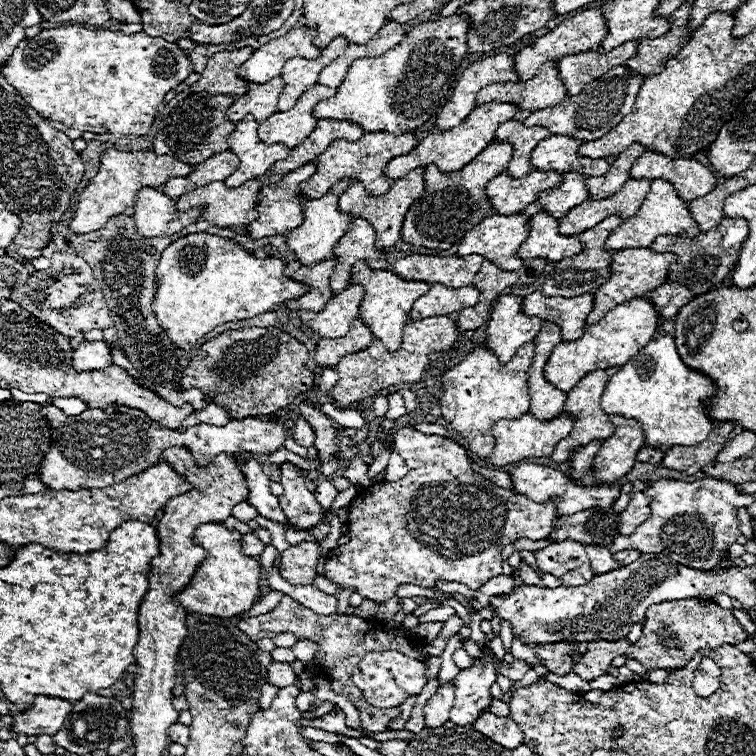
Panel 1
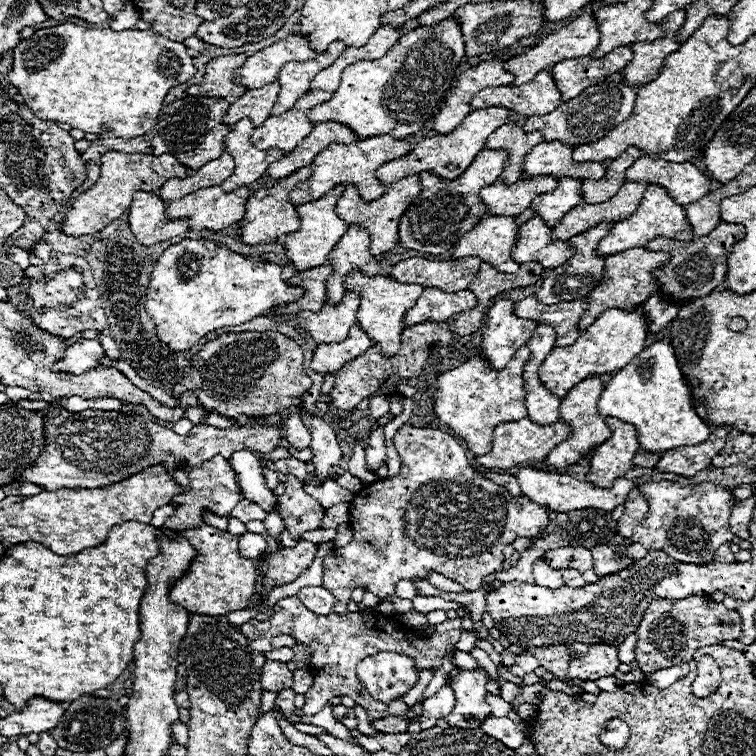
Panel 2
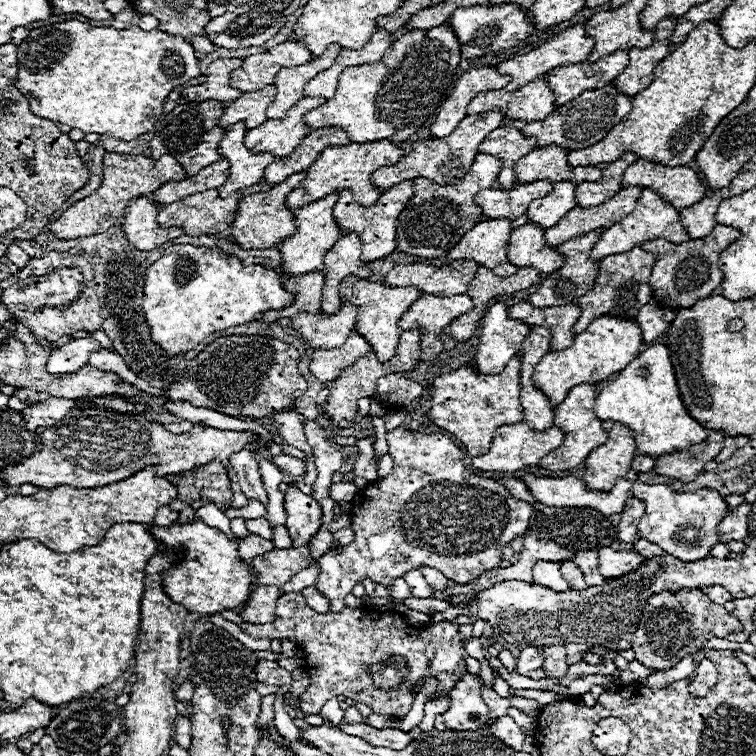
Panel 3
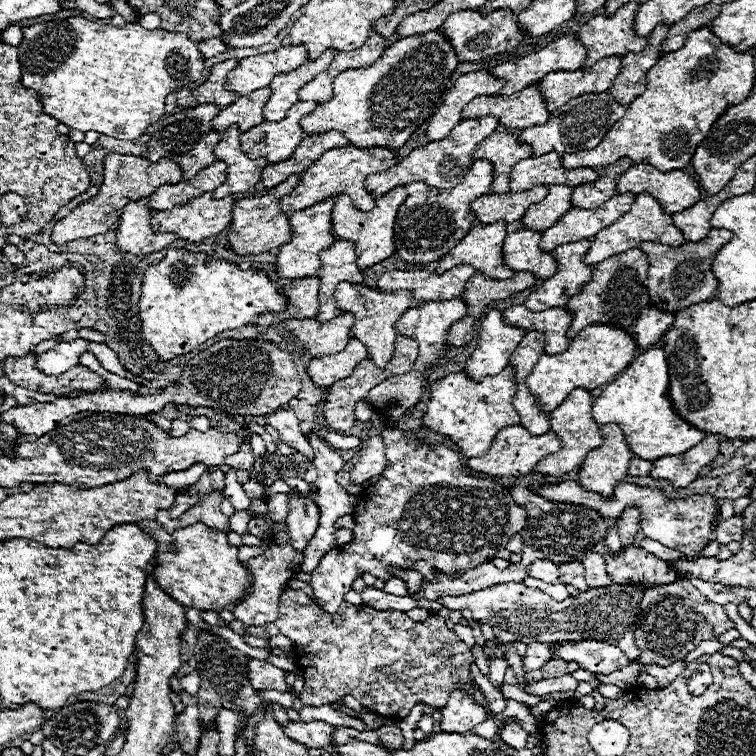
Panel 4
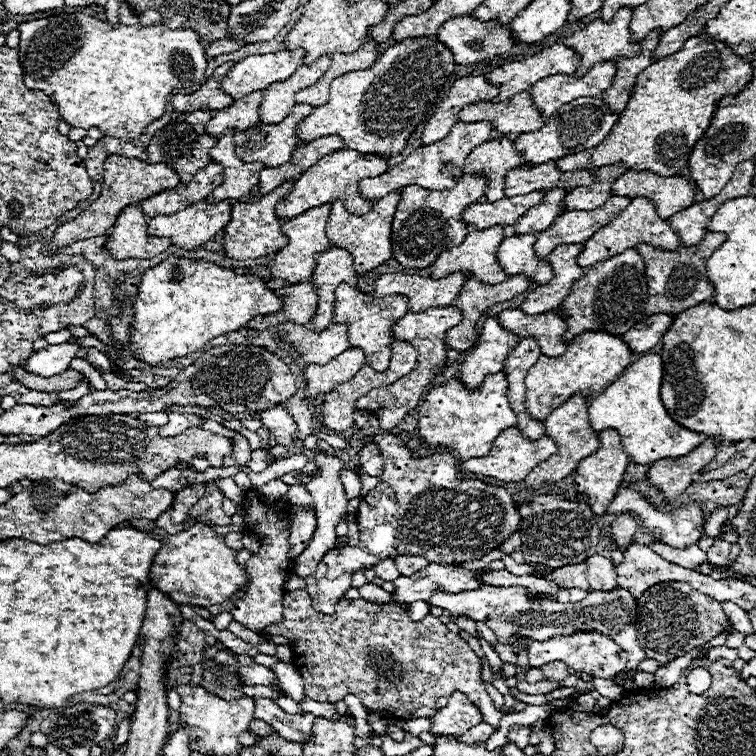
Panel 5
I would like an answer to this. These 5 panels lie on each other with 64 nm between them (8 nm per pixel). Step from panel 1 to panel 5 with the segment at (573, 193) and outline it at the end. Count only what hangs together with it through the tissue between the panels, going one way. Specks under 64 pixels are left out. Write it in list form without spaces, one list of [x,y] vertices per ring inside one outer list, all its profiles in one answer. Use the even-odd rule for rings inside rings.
[[[548,190],[544,192],[544,198],[540,204],[532,206],[514,226],[514,234],[536,234],[552,226],[552,222],[564,212],[560,202],[568,194],[568,190]]]

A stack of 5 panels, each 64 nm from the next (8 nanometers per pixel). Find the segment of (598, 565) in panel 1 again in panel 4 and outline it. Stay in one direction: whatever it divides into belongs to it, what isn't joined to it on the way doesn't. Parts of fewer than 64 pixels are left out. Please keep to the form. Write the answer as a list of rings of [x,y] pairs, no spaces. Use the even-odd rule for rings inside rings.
[[[628,546],[620,556],[604,554],[604,558],[608,560],[608,576],[622,586],[636,584],[640,590],[646,590],[656,584],[678,582],[680,578],[676,568],[638,546]]]

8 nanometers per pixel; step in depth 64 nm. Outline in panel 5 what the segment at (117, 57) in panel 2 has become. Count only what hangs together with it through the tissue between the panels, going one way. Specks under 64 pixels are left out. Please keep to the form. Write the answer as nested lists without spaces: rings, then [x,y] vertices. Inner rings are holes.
[[[72,12],[20,22],[18,32],[18,52],[26,86],[48,94],[58,104],[60,118],[72,128],[90,130],[92,126],[96,126],[112,138],[138,138],[150,122],[164,114],[166,96],[172,90],[202,84],[208,66],[206,50],[200,44],[200,36],[192,28],[172,30],[166,24],[122,26],[102,22],[96,16],[88,16],[84,12]]]

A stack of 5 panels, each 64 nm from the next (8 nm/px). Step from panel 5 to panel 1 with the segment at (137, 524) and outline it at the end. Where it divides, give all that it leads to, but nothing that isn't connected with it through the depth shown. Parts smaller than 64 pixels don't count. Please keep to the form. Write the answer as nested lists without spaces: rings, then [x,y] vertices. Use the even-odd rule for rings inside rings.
[[[204,524],[196,528],[194,542],[206,550],[204,562],[196,568],[194,578],[188,586],[174,596],[174,602],[184,606],[188,612],[218,616],[218,618],[234,618],[252,608],[262,596],[260,592],[260,572],[262,566],[256,558],[244,556],[240,546],[242,534],[230,532],[222,524]]]

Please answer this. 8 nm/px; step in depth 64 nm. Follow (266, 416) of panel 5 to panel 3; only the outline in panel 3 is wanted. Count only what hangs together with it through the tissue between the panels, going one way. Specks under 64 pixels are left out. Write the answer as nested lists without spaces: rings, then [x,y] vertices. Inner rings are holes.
[[[294,410],[288,412],[278,412],[272,416],[272,424],[274,428],[278,428],[280,436],[284,438],[286,444],[302,450],[306,454],[306,474],[304,474],[304,482],[312,484],[316,480],[316,468],[314,468],[314,452],[310,448],[310,444],[306,442],[306,434],[304,434],[304,426],[298,420],[298,414]]]

